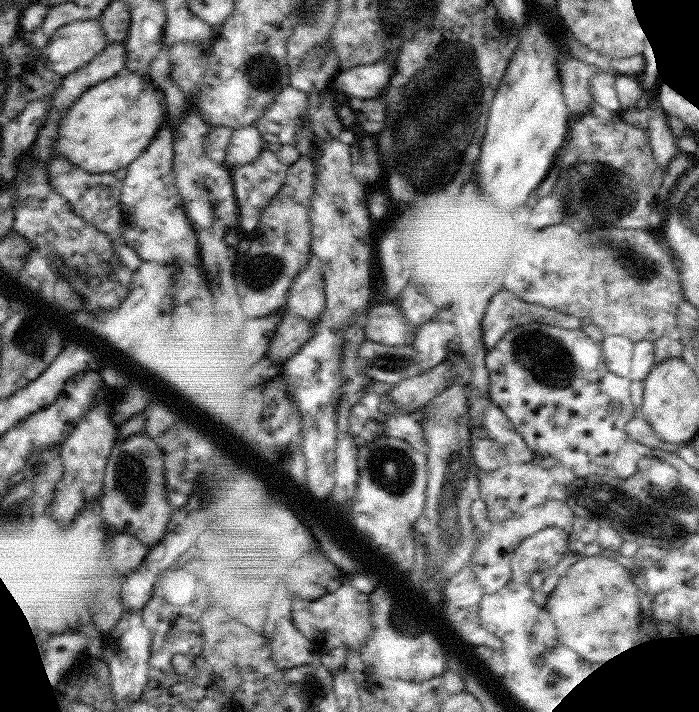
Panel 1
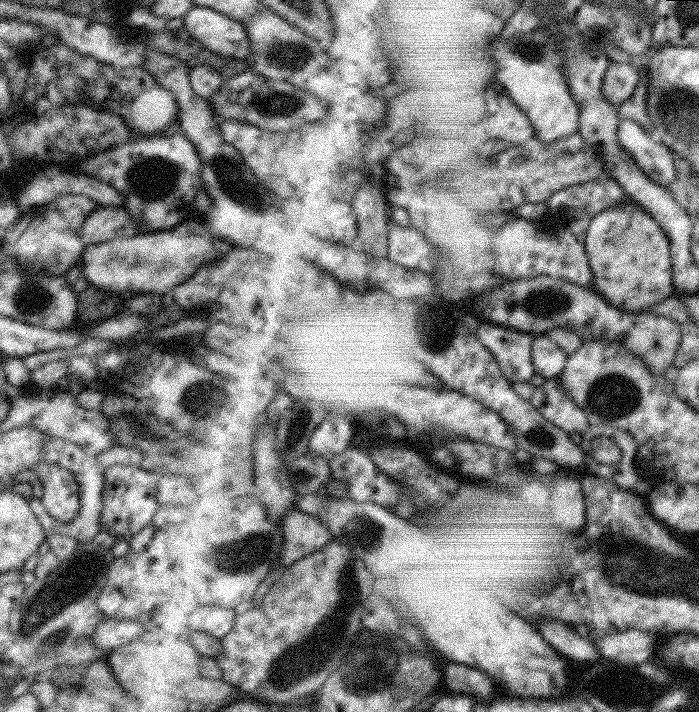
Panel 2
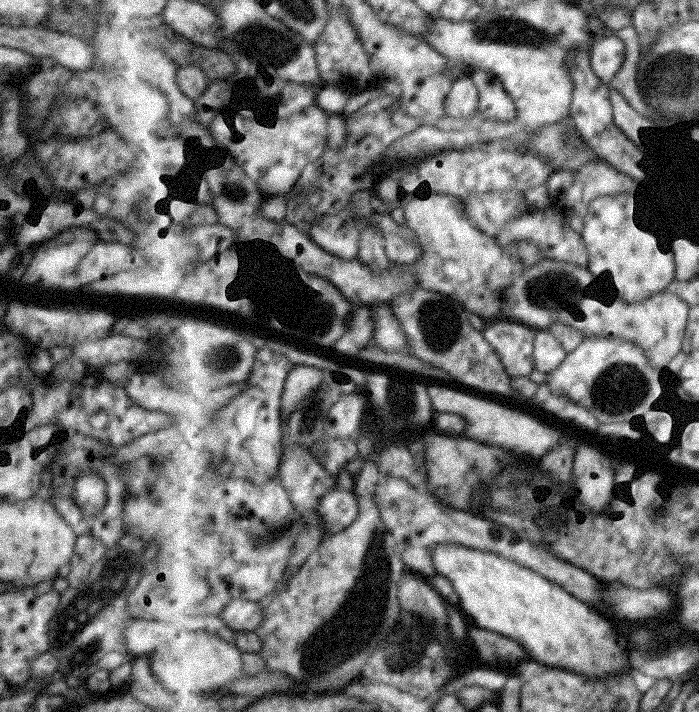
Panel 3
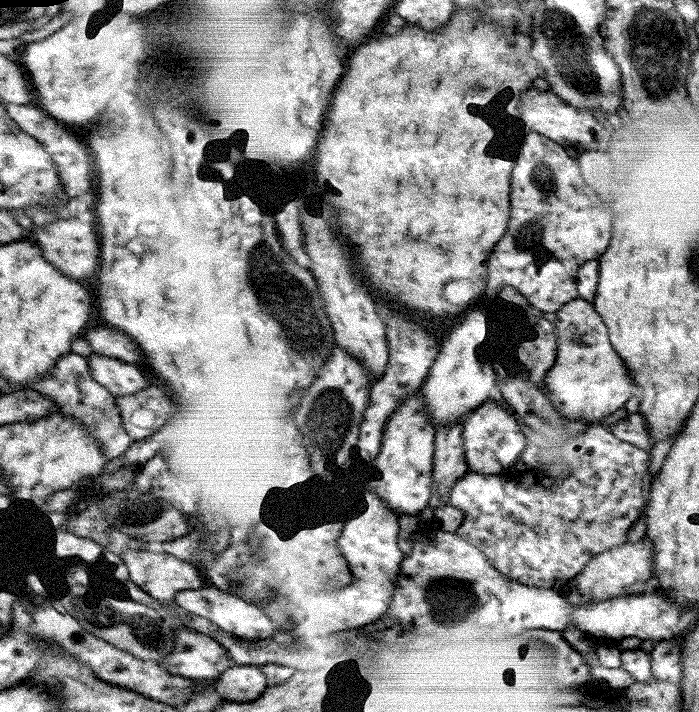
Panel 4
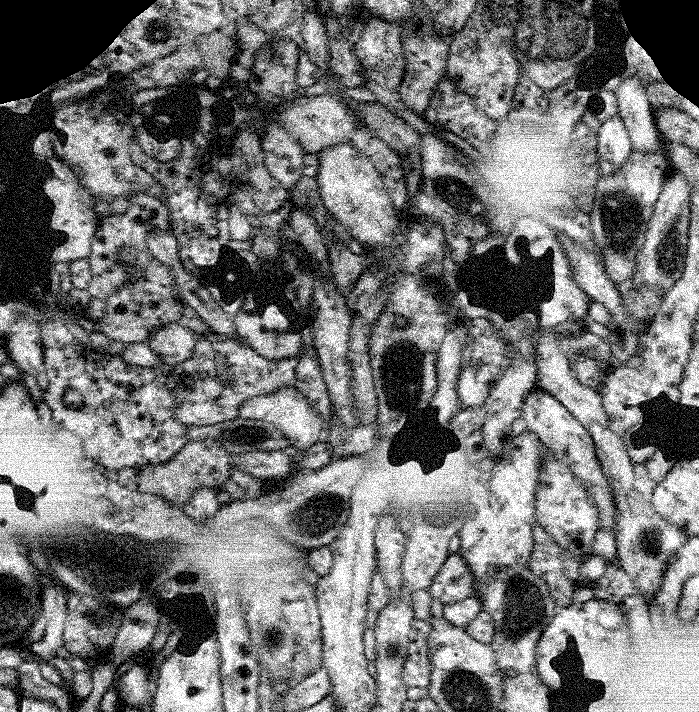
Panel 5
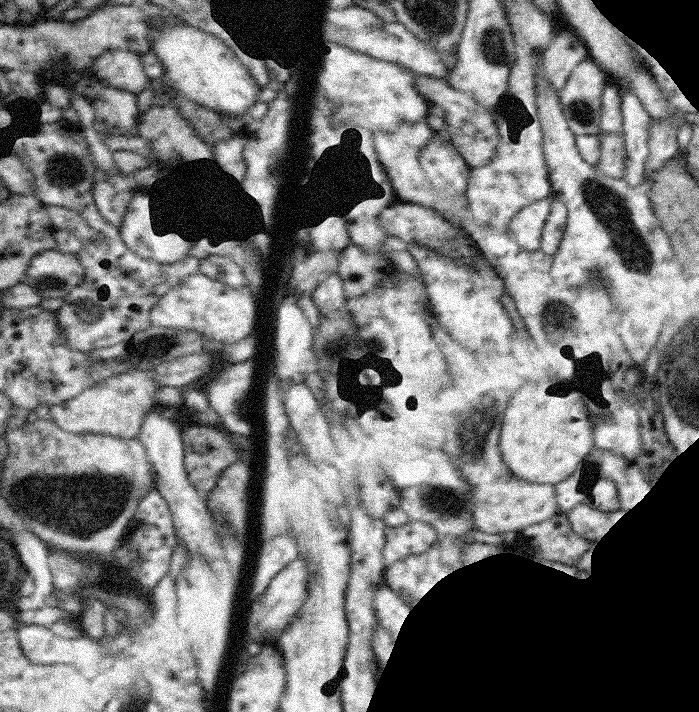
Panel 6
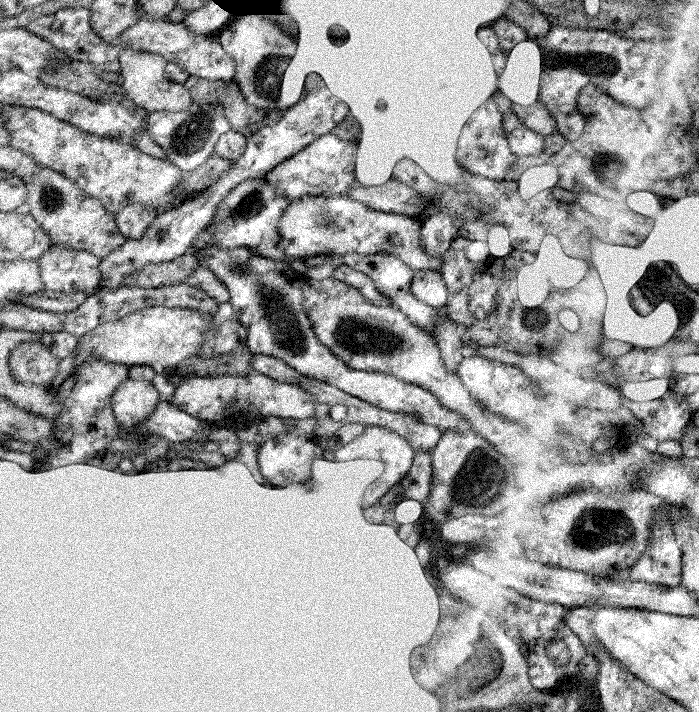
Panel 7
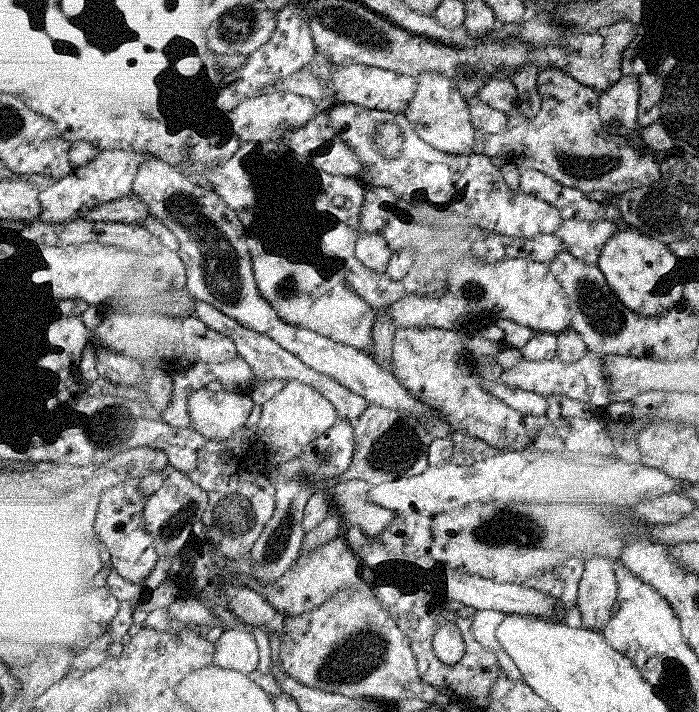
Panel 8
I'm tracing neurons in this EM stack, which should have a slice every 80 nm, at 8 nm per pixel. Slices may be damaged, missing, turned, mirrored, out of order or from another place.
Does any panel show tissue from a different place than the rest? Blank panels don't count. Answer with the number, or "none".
4

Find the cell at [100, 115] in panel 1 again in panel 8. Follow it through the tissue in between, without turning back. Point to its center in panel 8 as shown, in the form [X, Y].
[649, 278]

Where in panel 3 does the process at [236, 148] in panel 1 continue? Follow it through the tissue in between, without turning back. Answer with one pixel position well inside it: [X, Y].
[549, 355]

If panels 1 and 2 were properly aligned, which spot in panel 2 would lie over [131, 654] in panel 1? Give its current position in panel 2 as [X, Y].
[115, 49]

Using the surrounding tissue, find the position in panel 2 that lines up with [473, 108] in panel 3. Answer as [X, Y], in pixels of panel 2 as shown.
[484, 121]

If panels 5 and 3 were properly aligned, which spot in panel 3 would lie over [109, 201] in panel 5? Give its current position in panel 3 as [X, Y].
[34, 489]

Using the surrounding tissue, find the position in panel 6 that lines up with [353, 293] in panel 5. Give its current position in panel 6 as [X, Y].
[246, 175]

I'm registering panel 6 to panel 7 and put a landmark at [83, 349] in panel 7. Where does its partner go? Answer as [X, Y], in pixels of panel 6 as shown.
[128, 4]

